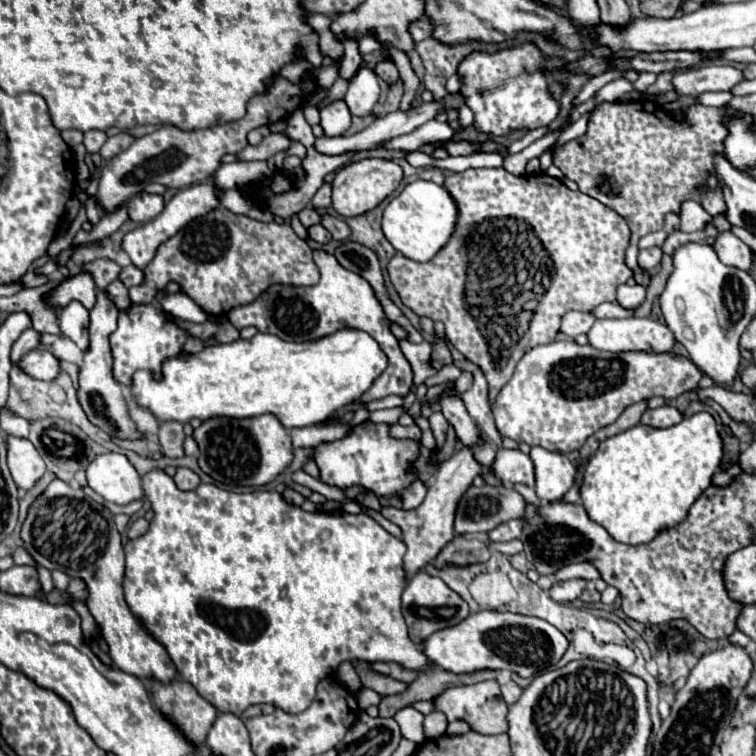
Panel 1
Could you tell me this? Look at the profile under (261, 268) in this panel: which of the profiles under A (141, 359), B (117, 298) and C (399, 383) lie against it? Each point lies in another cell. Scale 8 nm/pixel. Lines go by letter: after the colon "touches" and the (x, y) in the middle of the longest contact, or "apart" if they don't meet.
A: touches (145, 303)
B: touches (129, 297)
C: touches (283, 284)

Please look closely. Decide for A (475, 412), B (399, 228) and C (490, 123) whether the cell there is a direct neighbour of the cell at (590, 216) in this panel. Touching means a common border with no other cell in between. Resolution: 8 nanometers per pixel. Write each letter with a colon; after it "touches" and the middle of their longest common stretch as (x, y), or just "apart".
A: touches (484, 377)
B: touches (450, 236)
C: apart

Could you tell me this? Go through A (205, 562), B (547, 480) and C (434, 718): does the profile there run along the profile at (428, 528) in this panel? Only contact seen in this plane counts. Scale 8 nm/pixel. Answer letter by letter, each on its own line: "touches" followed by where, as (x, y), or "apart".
A: touches (403, 559)
B: apart
C: apart

